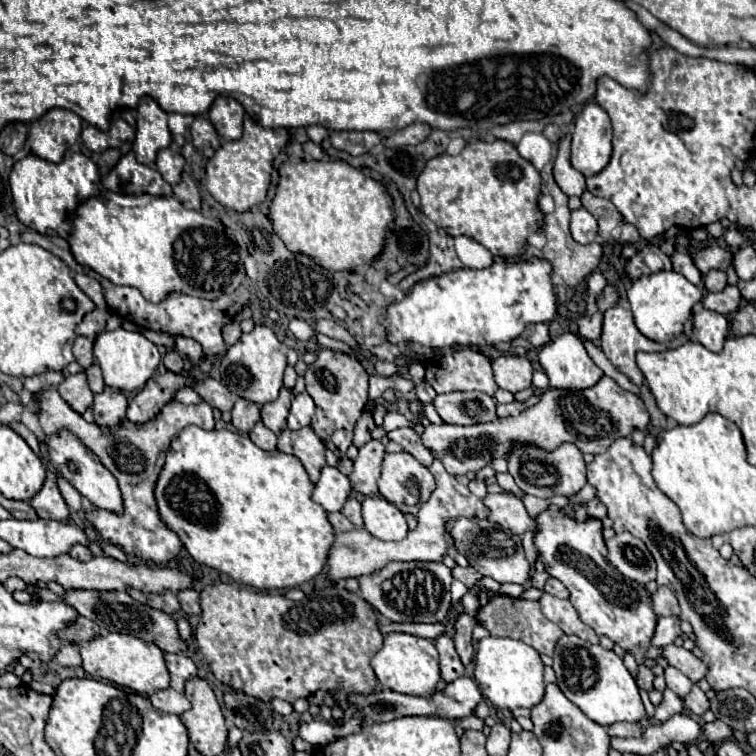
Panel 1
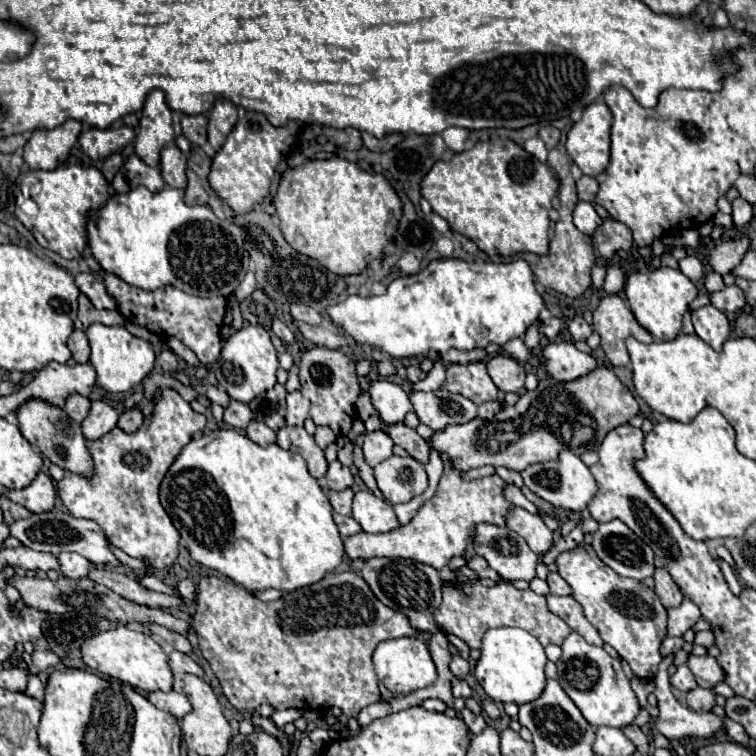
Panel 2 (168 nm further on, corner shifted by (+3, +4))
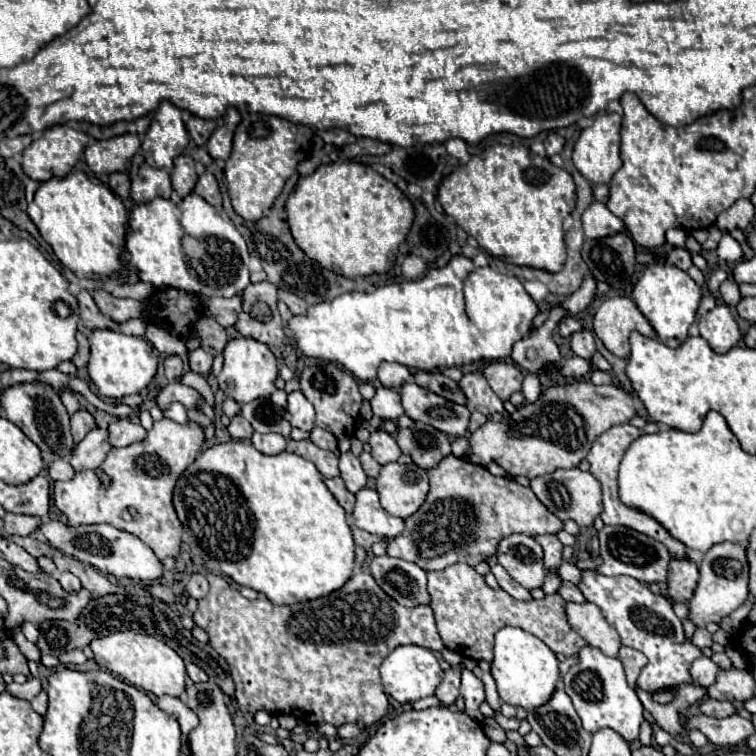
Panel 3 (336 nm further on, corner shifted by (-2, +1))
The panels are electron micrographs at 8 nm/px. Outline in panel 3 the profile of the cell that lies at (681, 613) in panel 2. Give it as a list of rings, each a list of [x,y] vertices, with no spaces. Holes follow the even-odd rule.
[[[719,543],[713,545],[701,559],[699,563],[699,583],[695,589],[693,599],[689,601],[689,621],[697,629],[705,629],[707,621],[719,623],[723,617],[733,613],[747,597],[747,575],[749,575],[749,565],[745,559],[745,547],[735,545],[735,543]]]

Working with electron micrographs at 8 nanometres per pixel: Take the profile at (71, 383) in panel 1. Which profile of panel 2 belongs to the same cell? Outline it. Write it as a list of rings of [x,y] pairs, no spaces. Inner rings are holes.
[[[74,394],[74,396],[70,396],[70,398],[66,400],[64,412],[66,412],[74,422],[80,424],[80,422],[88,416],[88,412],[90,412],[90,400],[88,400],[86,396]]]

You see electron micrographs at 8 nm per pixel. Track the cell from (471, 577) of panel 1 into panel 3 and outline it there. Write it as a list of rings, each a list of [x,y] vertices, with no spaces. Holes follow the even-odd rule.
[[[499,563],[491,565],[491,573],[495,575],[495,579],[497,579],[499,587],[501,587],[503,591],[507,591],[511,597],[515,597],[515,599],[523,599],[523,601],[531,599],[529,591],[527,591],[525,587],[521,587],[515,579],[511,579],[511,575],[509,575],[509,573],[499,565]]]

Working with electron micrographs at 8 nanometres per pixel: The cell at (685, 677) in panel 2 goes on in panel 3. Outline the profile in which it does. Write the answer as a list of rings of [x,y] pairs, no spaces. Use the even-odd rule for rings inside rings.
[[[699,657],[699,659],[691,665],[691,679],[693,679],[693,685],[709,687],[709,685],[715,681],[717,669],[719,669],[719,667],[717,667],[709,657]]]

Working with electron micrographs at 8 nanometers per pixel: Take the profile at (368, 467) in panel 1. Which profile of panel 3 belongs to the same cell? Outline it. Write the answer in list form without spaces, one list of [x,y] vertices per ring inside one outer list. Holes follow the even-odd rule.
[[[377,429],[371,437],[369,437],[369,445],[371,445],[371,455],[379,465],[397,461],[401,455],[401,449],[397,445],[397,441],[383,429]]]

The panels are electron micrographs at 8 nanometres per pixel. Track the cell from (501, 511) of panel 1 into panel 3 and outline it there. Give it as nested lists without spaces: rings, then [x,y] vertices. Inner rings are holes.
[[[545,533],[545,535],[535,535],[535,541],[543,547],[543,553],[545,553],[545,557],[543,557],[543,561],[545,561],[545,567],[549,569],[549,567],[559,567],[561,565],[561,551],[563,551],[563,545],[559,543],[559,539],[555,537],[555,535],[549,535],[549,533]]]

